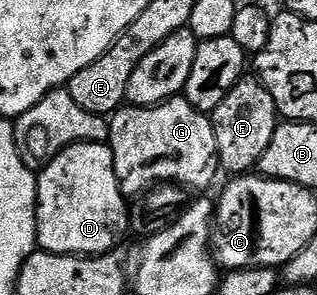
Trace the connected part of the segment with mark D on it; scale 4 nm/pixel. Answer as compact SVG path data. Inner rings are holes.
M74 143L50 160L36 178L35 232L38 248L51 255L110 254L120 245L125 235L130 234L131 209L119 187L113 153L107 143Z

